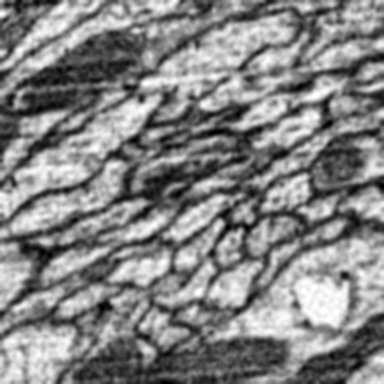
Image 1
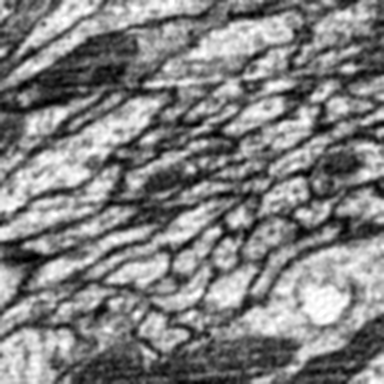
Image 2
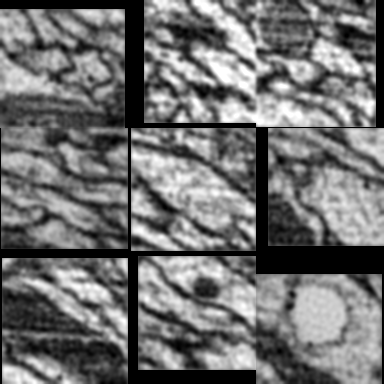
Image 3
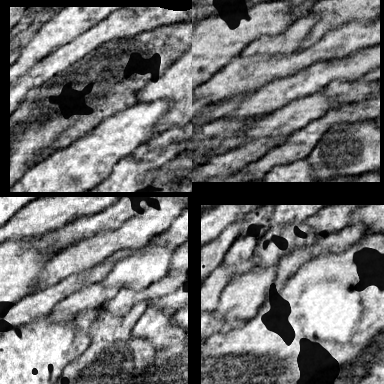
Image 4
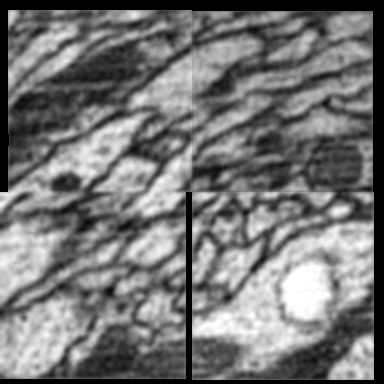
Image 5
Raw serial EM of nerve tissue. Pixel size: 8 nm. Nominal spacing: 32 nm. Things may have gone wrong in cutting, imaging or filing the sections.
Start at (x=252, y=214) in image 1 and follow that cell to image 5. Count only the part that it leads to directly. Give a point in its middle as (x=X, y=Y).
(x=245, y=196)

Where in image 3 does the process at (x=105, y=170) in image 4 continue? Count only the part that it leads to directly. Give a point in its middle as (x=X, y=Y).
(x=197, y=272)

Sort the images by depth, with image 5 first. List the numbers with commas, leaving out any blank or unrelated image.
5, 3, 4, 1, 2

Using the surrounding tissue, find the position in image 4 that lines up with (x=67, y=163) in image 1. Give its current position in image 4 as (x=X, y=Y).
(x=76, y=169)

